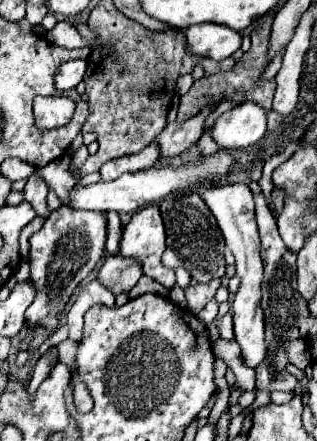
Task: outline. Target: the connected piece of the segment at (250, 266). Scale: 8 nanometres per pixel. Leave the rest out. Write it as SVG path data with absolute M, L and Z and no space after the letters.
M247 184L233 186L217 186L211 190L203 190L203 200L217 218L217 224L223 232L227 248L235 256L235 276L241 280L239 290L233 298L233 330L235 340L241 346L243 362L255 368L265 358L265 324L261 312L261 280L263 280L263 264L259 256L259 232L255 224L255 204L253 194Z

